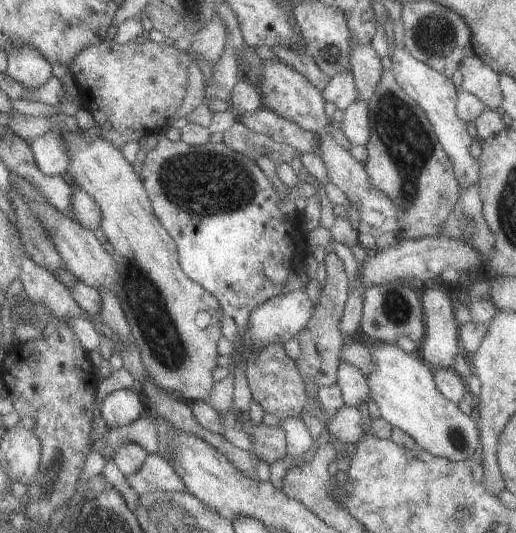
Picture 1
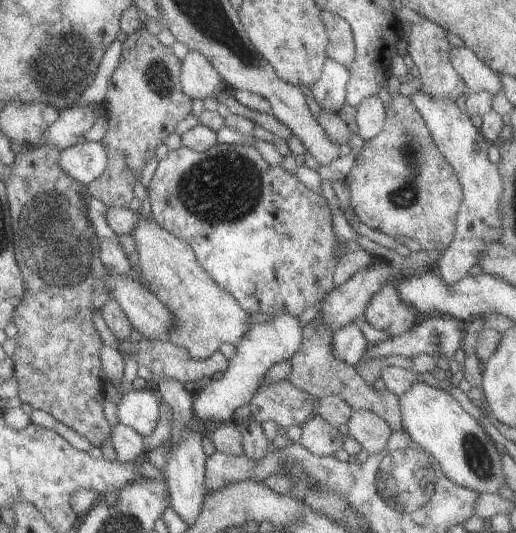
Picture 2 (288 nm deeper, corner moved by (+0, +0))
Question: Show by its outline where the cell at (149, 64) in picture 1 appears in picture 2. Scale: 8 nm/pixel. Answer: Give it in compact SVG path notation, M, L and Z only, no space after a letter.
M145 28L127 36L101 104L101 114L109 124L107 134L101 138L107 152L107 166L99 178L85 186L87 194L101 200L105 206L129 206L135 196L131 190L133 180L139 178L143 164L155 156L155 146L163 144L167 134L171 134L175 126L191 114L193 100L181 92L179 76L181 60L173 56L171 46L161 46L153 34L145 32Z

